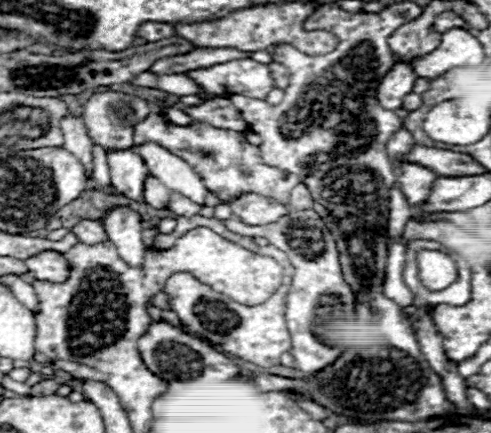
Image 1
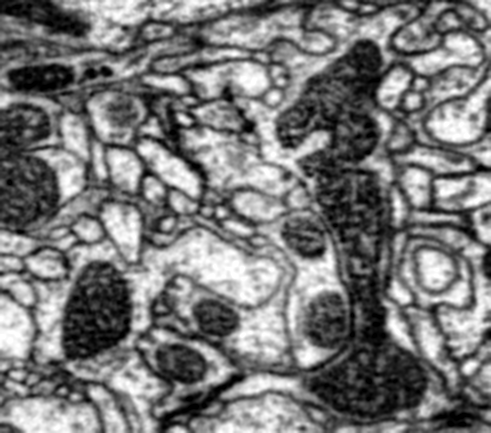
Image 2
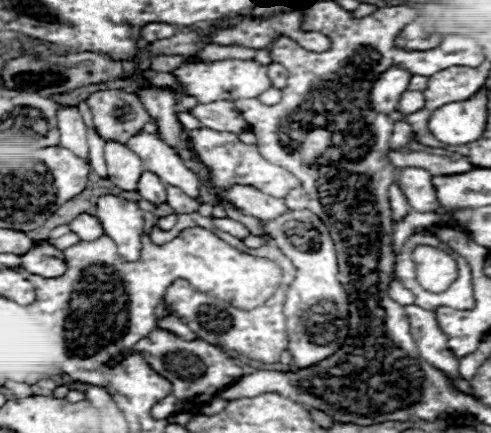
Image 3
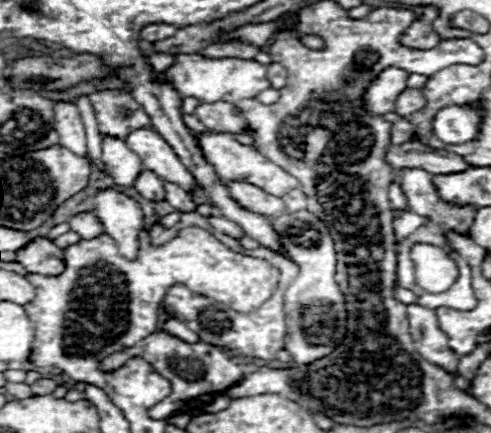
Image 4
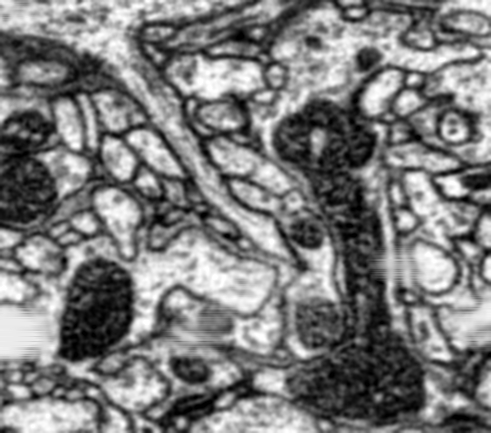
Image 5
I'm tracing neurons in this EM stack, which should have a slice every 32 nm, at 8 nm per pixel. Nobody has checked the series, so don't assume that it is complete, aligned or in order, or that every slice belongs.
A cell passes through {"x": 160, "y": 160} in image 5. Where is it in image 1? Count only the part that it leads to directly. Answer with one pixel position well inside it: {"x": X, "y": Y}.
{"x": 175, "y": 174}

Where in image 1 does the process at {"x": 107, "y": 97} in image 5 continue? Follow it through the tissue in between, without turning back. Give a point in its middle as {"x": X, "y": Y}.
{"x": 111, "y": 117}

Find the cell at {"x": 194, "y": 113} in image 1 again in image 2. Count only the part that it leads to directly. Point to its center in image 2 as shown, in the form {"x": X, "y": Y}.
{"x": 221, "y": 115}

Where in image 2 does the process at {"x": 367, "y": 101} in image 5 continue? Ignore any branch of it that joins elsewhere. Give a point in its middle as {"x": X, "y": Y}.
{"x": 388, "y": 94}

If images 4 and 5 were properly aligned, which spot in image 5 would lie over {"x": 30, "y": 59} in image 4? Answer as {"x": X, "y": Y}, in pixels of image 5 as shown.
{"x": 30, "y": 59}

